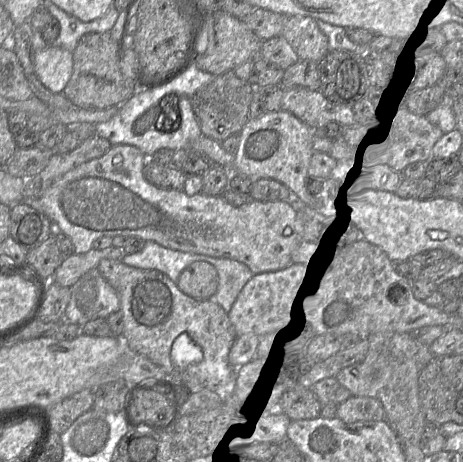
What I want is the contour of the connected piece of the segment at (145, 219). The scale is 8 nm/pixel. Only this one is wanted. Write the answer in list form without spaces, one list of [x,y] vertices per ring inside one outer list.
[[[126,144],[113,145],[103,156],[89,160],[65,173],[56,179],[46,190],[40,190],[39,175],[31,178],[25,178],[26,183],[24,188],[24,198],[22,199],[21,203],[27,204],[34,209],[44,213],[54,224],[56,229],[62,231],[71,239],[75,254],[83,254],[91,250],[93,248],[94,241],[100,237],[124,236],[138,237],[144,241],[153,241],[165,248],[181,252],[201,254],[215,258],[233,259],[245,264],[250,269],[252,274],[280,270],[291,262],[291,255],[302,240],[304,227],[302,226],[301,221],[297,216],[297,211],[288,200],[277,199],[270,201],[259,201],[250,199],[247,203],[244,203],[240,206],[234,206],[225,200],[222,195],[212,196],[202,192],[195,195],[188,195],[184,192],[184,190],[160,188],[149,183],[144,177],[143,168],[147,159],[148,157],[145,156],[141,150],[135,146]]]

